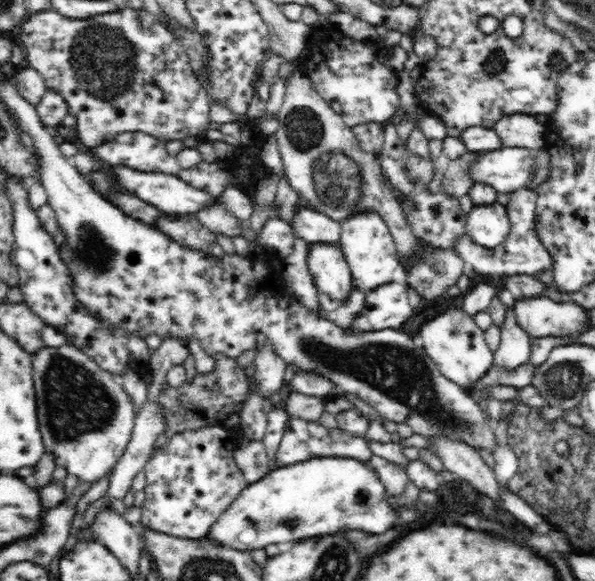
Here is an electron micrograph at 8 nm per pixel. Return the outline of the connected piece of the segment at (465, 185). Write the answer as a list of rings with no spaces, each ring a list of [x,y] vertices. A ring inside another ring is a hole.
[[[467,152],[459,159],[451,160],[448,163],[445,173],[440,173],[438,181],[440,190],[447,192],[452,197],[463,197],[470,192],[474,181],[470,178],[468,167],[476,162],[477,157],[482,152]]]

